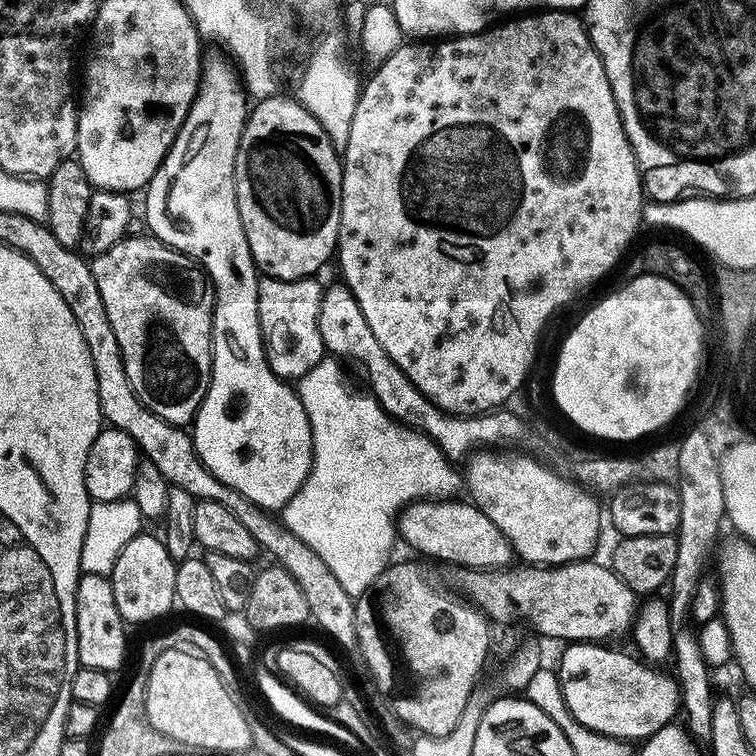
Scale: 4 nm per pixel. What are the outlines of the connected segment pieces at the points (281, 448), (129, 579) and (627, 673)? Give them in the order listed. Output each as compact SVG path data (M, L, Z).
M227 59L204 61L204 75L200 81L200 96L194 102L174 146L168 152L164 165L158 170L158 174L153 178L152 183L146 189L148 195L148 228L155 239L167 244L169 248L182 253L183 256L191 256L205 272L208 273L209 280L212 281L214 295L216 297L216 311L212 317L212 385L208 391L204 405L200 407L200 413L196 416L194 425L194 439L196 450L206 468L220 482L228 487L232 487L253 503L254 506L265 510L269 514L283 513L284 507L291 502L294 497L302 490L302 486L308 481L308 476L312 473L312 462L314 453L312 451L312 423L308 421L306 410L300 401L299 391L291 383L280 380L268 365L267 349L265 348L263 330L260 328L259 318L259 284L261 277L258 275L258 265L256 259L252 257L250 242L246 238L246 230L242 226L240 217L240 207L236 201L236 167L238 166L238 150L242 146L244 128L248 125L250 115L250 97L242 83L242 77L235 67Z
M141 534L134 537L122 550L117 565L110 575L114 586L114 598L118 602L118 610L129 625L152 624L177 607L176 570L178 564L168 553L165 541L158 535Z
M595 643L569 644L563 649L565 652L564 657L560 660L558 675L566 706L574 719L592 732L608 736L611 740L648 741L681 715L680 685L669 673L668 677L666 673L662 672L664 670L657 670L655 667L641 662L635 655L632 657L627 656L624 652L611 652L608 648L611 647Z

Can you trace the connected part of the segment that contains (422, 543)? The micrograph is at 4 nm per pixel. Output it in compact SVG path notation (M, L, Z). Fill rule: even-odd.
M455 499L450 500L421 500L419 504L412 504L405 508L400 514L398 521L398 536L401 541L404 540L416 552L421 552L424 556L429 556L432 560L441 560L444 564L457 564L460 570L475 570L478 572L491 572L493 570L504 570L509 567L508 564L514 560L514 553L507 535L494 526L490 518L481 508L476 507L471 502L465 504L456 504Z

